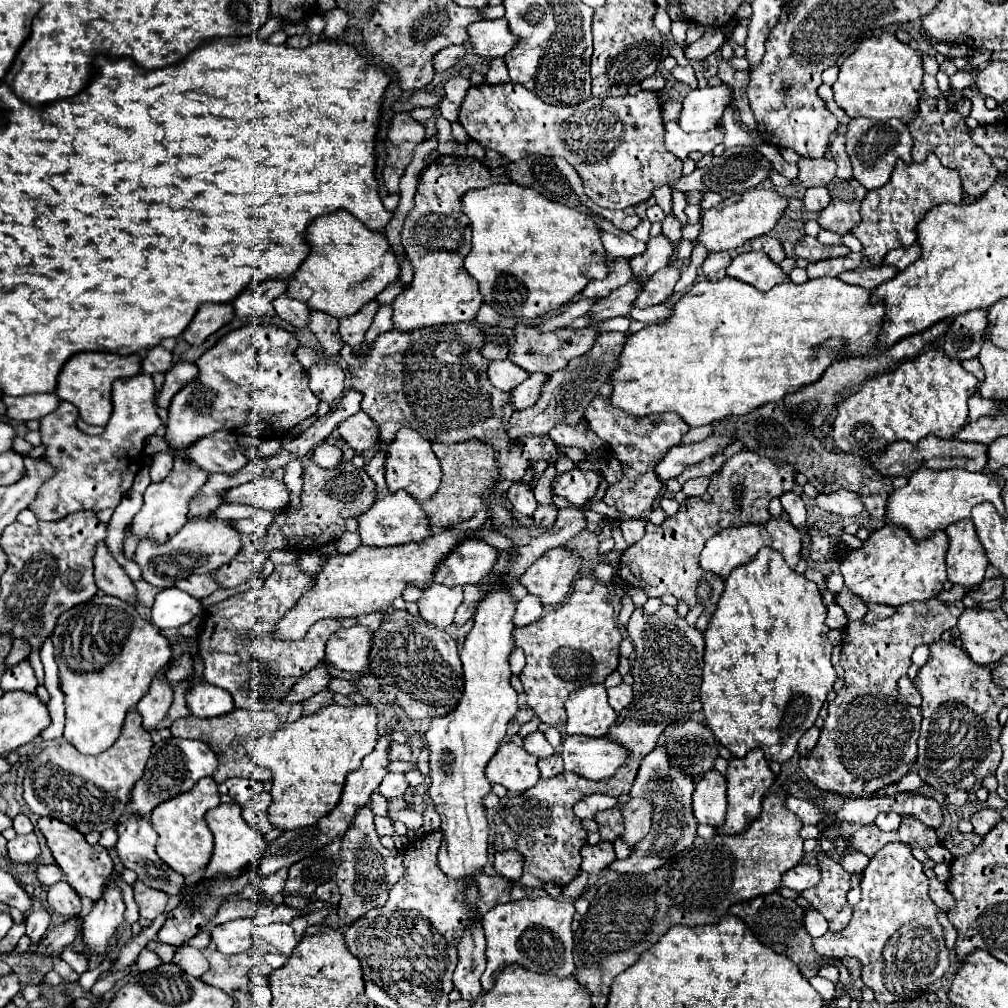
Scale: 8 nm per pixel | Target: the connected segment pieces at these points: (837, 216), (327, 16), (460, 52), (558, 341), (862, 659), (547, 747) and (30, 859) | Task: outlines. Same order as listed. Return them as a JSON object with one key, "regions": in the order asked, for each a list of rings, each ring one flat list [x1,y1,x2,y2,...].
{"regions":[[[840,177,828,183,828,189,832,193,832,201,818,215,818,225,838,235,850,233,860,223,860,203,868,191,856,179,844,181]],[[334,7,332,11,322,11,322,9,318,9,316,15,320,15,320,17,326,21,326,27,324,27,324,37,326,37,326,39,336,39,338,35,344,33,346,23,348,23,348,15,346,15,346,11,342,11,340,7]],[[450,45,446,49,442,49,436,57,434,57,434,67,436,71,446,71,450,67,454,67,466,53,464,45]],[[516,325,516,343,514,343,514,347,510,349,508,359,510,359,514,365,518,365,518,367,522,367,524,371,528,371,528,373,542,371,542,373,552,375,554,371,564,369,572,357,584,355,584,353,592,347,592,343,596,341,596,337,598,337,598,333,596,333,594,327,576,329,576,331,556,329,554,333,538,333,534,327]],[[938,599,932,601,914,601,900,605,894,613,894,617,876,621,876,623,864,623,864,621,850,621,846,629,842,631,842,655,840,665,844,667,844,689,838,691,836,699,828,705,828,717,822,727,822,735,818,745,806,755,800,757,798,767,808,775,808,779,824,791,838,793,842,797,872,797,872,793,880,791,882,787,898,783,914,765,916,761,916,739,920,731,920,719,922,713,916,707,910,707,898,693,896,683,902,675,906,675,908,667,912,665,912,651,918,645,940,641,940,635,944,631,950,631,958,617,964,611,962,601,942,605]],[[536,731,536,733,528,735,528,737,524,739,524,749,526,749,528,753,536,755,536,757,552,757,552,755,556,753,554,747,546,741,546,737,544,737,542,731]],[[34,833,16,835,8,843,8,857,14,863,34,863,38,855,40,855,40,847,38,847,38,839]]]}

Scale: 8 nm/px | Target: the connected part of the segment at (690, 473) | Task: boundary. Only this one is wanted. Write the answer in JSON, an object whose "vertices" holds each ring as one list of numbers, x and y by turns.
{"vertices":[[716,455,716,457,704,459,704,461,700,461,700,465,688,467,688,469,686,469,680,477,676,477,676,479,678,479,680,483,686,483,688,479,694,479,694,477,710,477,710,475,718,473,724,463,726,463,726,457,724,457,724,455]]}

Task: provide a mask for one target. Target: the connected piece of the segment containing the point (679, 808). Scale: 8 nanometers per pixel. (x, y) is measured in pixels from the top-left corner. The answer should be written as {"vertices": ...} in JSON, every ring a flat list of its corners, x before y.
{"vertices":[[658,745,654,751,650,751,638,771,638,777,634,781,634,787,630,791,630,797,644,797,656,805,654,809,654,823,650,833,632,849,632,855,624,861,616,859,608,869,616,871,618,875,626,873,650,873,654,869,660,869,668,859,672,859,676,853,688,849,692,841,696,839,696,819,692,813,692,793,694,793,694,777,688,777,680,769,672,767,666,751,662,745]]}

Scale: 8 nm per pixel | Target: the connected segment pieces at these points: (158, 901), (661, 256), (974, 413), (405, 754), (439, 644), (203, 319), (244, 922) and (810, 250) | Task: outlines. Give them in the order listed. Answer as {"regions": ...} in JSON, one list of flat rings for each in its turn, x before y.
{"regions":[[[136,881,136,883,134,883,134,899,136,899,136,903,138,903,140,917,152,921,152,919,156,919,160,913,164,913,168,895,164,895,164,893,158,891,158,889,152,889,152,887,144,885,142,881]],[[662,235,654,237,648,241,648,249,640,255,640,257,632,257,630,259,630,269,632,269,632,279,636,281,636,277,644,277,646,281,662,267,666,267,668,257,672,255,674,247,670,245,670,241]],[[976,393,976,395,972,395,968,399,968,407,970,407,968,423,972,423,978,417,984,417,984,415,990,415,990,413,998,413,1000,411,1000,401,986,401]],[[392,743,392,747,390,747,390,759,392,761,412,761,412,749,410,749,410,745]],[[394,611,386,615,382,627,376,631,372,641,372,653,370,653,370,673,378,679,380,689,384,693,390,693,396,697,396,703,404,709,404,713,410,719,432,719,432,717,444,717,452,709,456,709,462,689,464,689,464,673,460,665,460,653,456,647,456,641,442,629,436,629,434,625,428,625,420,615,410,615,408,611]],[[204,303,188,325,188,329,182,333,182,339,194,347,202,345,212,333,232,321,232,317,234,311,230,303]],[[236,919,236,921,228,921,224,925,214,927,210,931,210,937,214,947,220,953,236,955,252,947,254,933,256,933,256,923,252,919]],[[804,237,796,243,794,253,796,253,796,257,804,257,806,261,816,263,816,261,824,261,824,259,844,257,848,253,848,249,844,245,822,245,814,237]]]}

